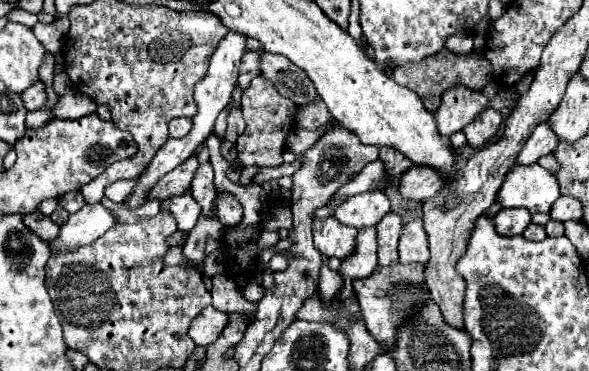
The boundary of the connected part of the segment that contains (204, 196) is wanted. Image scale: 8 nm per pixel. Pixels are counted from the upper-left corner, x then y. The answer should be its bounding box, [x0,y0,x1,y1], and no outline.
[190,163,216,213]

